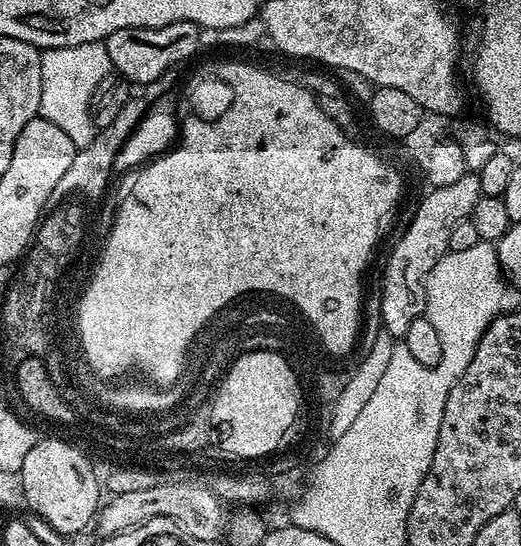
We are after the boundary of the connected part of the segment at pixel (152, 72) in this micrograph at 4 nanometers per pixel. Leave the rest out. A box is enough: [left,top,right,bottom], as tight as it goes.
[103,20,200,86]

